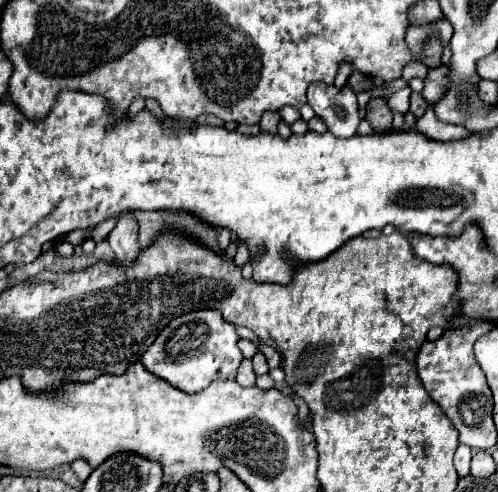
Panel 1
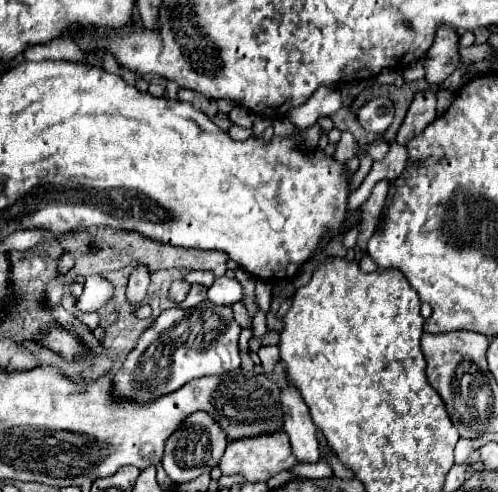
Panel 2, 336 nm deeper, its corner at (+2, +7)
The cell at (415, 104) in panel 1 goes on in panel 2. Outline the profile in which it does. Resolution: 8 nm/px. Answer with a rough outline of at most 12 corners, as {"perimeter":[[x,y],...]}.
{"perimeter":[[438,29],[422,63],[428,85],[442,85],[458,67],[454,29]]}

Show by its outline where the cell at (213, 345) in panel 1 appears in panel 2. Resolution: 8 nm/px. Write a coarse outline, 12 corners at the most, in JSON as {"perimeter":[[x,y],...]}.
{"perimeter":[[230,307],[164,309],[116,373],[152,401],[236,371]]}

